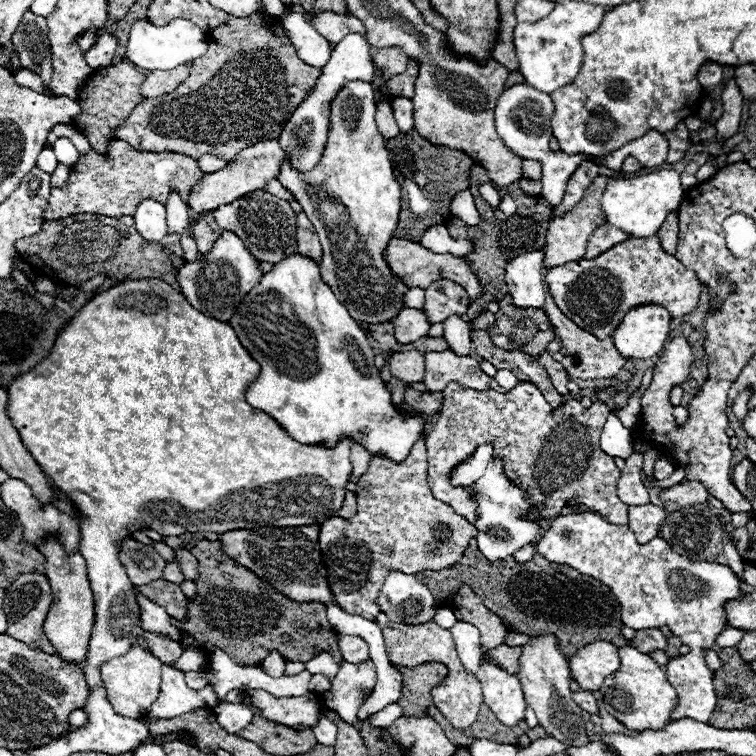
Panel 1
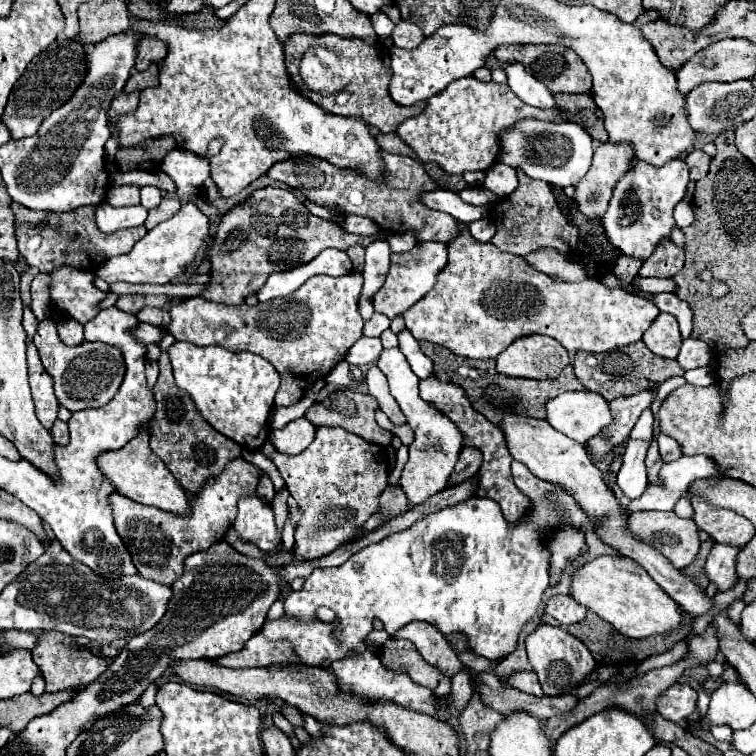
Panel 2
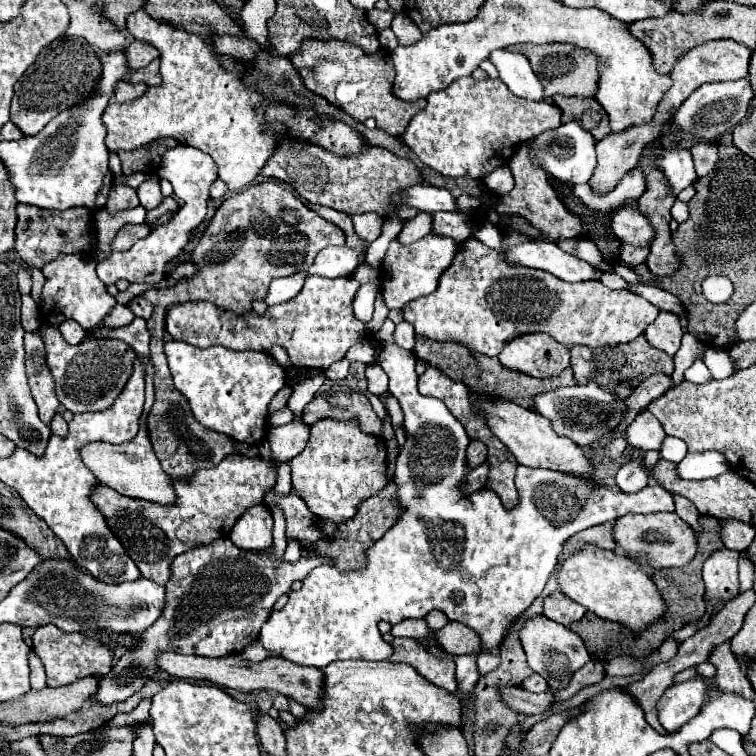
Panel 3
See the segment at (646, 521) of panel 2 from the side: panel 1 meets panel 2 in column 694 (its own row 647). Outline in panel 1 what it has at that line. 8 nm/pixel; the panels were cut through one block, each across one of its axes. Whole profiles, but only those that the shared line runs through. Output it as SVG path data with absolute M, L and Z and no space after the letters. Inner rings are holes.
M552 634L532 638L532 642L524 646L518 678L524 688L524 698L526 698L528 706L538 716L538 724L546 732L550 732L552 738L556 738L568 746L586 746L592 742L588 736L586 724L584 724L582 708L572 700L568 658L558 650L556 638Z

